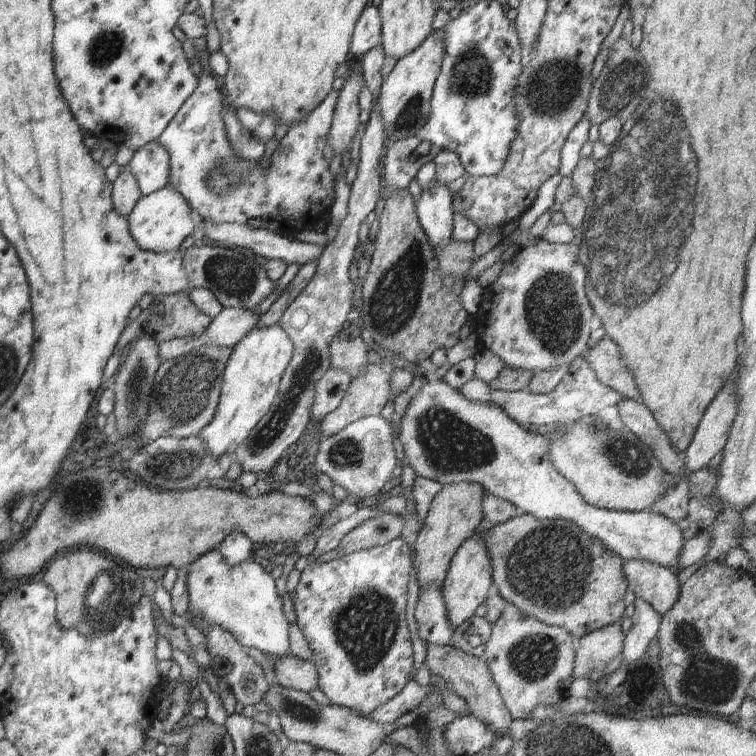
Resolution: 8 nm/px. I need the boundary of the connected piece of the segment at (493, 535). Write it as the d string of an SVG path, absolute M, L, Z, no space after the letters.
M528 513L491 526L483 534L493 570L493 589L526 616L547 625L563 626L577 638L621 622L624 596L630 589L623 571L624 559L601 540L588 536L578 525L566 519L537 519Z

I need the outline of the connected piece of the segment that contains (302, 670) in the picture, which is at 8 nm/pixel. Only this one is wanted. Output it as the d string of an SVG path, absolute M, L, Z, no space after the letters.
M292 654L269 656L274 660L274 674L280 685L305 693L317 688L317 670L312 661L305 661Z

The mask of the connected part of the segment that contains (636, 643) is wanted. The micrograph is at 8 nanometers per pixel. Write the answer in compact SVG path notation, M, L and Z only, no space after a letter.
M636 597L632 626L623 640L623 662L629 666L646 651L650 640L657 636L661 616L643 598Z

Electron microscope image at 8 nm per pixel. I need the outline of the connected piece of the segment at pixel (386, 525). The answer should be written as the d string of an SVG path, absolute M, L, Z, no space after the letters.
M384 513L382 516L365 520L348 532L336 549L347 555L362 549L388 544L401 536L403 522L403 516L396 513Z

